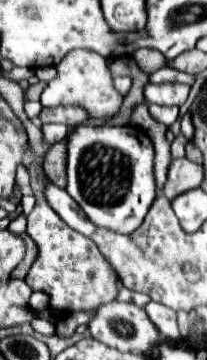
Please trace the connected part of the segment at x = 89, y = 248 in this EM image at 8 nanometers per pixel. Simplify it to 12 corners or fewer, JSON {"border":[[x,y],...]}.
{"border":[[28,117],[36,207],[28,235],[38,257],[26,275],[62,315],[116,299],[118,273],[42,195],[52,145]]}

